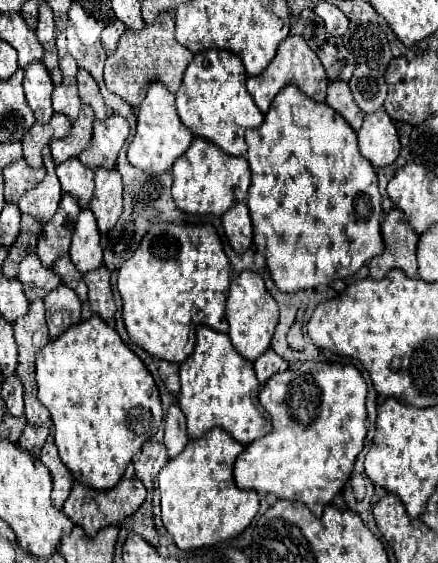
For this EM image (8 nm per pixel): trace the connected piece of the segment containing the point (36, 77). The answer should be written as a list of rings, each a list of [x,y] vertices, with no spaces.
[[[33,62],[25,70],[23,88],[27,104],[33,108],[37,122],[43,122],[55,114],[51,106],[51,92],[53,92],[53,80],[45,68],[43,62]]]

